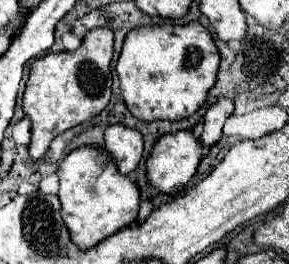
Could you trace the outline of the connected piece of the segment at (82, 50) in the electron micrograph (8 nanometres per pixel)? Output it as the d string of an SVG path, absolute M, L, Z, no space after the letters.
M95 28L89 30L81 42L81 46L75 52L59 52L59 54L45 54L37 58L31 64L31 76L25 86L23 94L23 112L31 120L31 144L29 144L29 156L33 160L39 160L45 156L51 140L65 130L87 122L101 114L111 98L111 56L113 56L113 34L107 28Z

